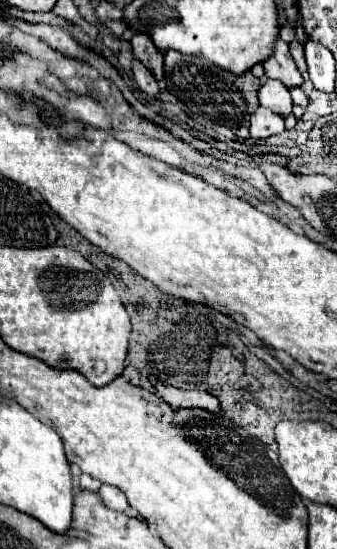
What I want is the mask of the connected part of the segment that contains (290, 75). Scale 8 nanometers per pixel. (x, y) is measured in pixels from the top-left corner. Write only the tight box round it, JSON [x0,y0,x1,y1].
[264,40,302,88]

